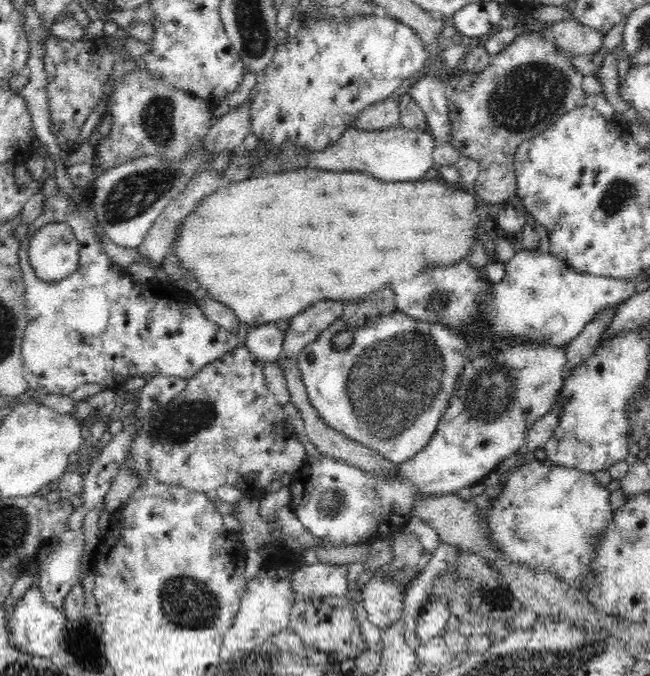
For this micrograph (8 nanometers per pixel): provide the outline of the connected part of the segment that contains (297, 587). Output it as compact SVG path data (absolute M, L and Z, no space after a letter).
M310 559L294 572L292 588L297 598L304 600L326 600L332 596L345 596L348 579L346 565L332 566Z

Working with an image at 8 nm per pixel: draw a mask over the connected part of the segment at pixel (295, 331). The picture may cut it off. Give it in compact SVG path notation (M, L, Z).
M321 300L311 304L290 319L289 329L284 333L282 357L288 355L297 358L302 349L312 342L316 335L341 318L343 301Z

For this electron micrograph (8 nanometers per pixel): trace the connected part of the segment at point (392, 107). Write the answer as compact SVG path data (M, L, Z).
M384 99L360 110L354 125L359 129L376 131L400 125L398 100Z

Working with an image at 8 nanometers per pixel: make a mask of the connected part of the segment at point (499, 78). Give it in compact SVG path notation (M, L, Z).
M519 30L516 38L508 43L479 73L457 74L456 87L447 98L450 146L461 156L471 158L480 166L480 176L475 181L480 199L492 205L503 205L516 192L514 154L526 139L538 136L557 118L578 107L591 106L591 96L584 98L580 84L583 76L578 73L570 57L560 48L554 38L548 39L542 31Z

